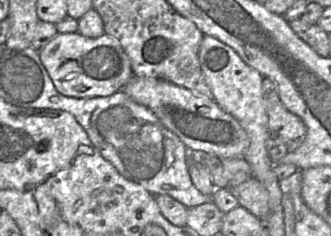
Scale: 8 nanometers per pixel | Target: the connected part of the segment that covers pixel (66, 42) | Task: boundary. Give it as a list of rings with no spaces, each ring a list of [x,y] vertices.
[[[78,32],[58,33],[38,53],[56,90],[68,97],[110,96],[121,91],[134,75],[119,41],[106,34],[88,38]]]

